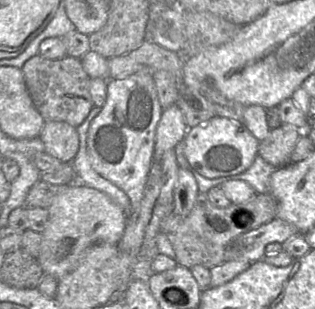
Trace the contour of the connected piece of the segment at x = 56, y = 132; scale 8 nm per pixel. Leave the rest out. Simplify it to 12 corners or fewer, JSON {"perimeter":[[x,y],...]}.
{"perimeter":[[44,122],[44,151],[63,163],[78,151],[78,132],[66,122]]}

